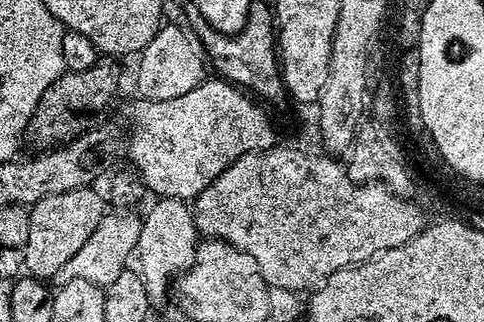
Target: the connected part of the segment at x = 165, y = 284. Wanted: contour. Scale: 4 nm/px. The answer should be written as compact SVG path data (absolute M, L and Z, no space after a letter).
M157 198L149 211L144 211L141 219L141 231L135 251L135 262L150 299L157 300L161 293L170 289L171 283L177 275L193 265L197 257L199 235L193 223L193 213L180 198Z

